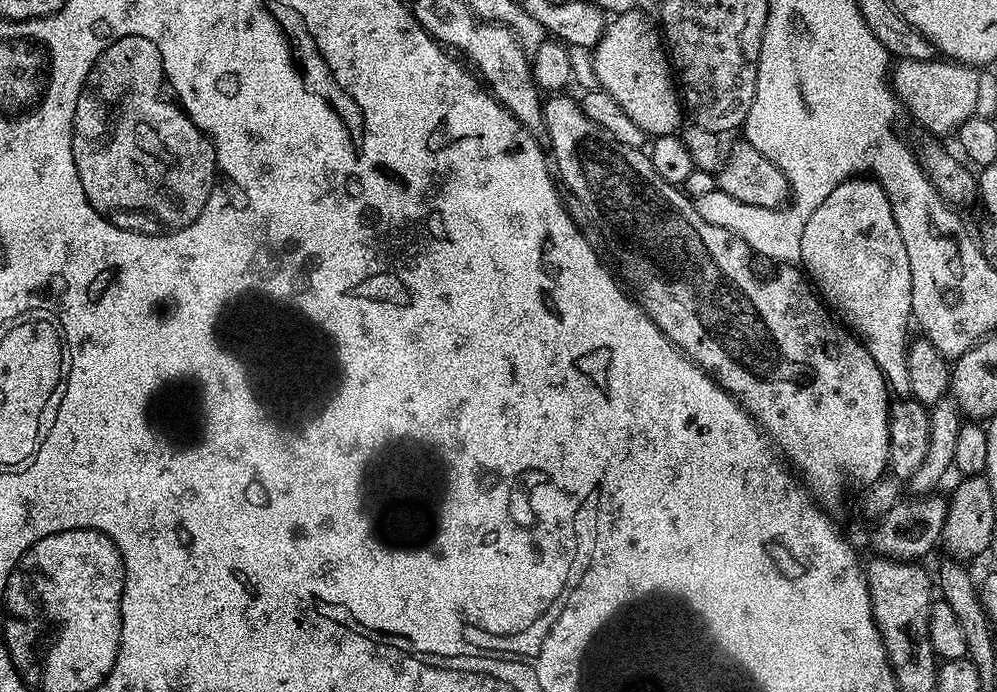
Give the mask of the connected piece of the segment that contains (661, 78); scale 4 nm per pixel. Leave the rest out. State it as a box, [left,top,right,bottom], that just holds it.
[592,8,684,137]

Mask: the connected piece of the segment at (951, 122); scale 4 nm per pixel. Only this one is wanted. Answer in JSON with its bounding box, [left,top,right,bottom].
[891,59,981,134]

